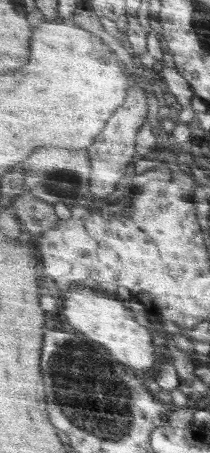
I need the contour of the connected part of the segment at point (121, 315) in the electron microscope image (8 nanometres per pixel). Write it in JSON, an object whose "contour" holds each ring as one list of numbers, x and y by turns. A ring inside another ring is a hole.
{"contour":[[72,284,70,290,66,290,62,297,65,308,63,312,68,322,74,326,72,330,78,330,94,342,102,343,116,359,130,365,139,374,158,366,162,350,154,344,155,330,151,326,138,324,138,320,134,317,134,310,130,309,127,302,116,299,114,295,99,287,90,288,78,284]]}

